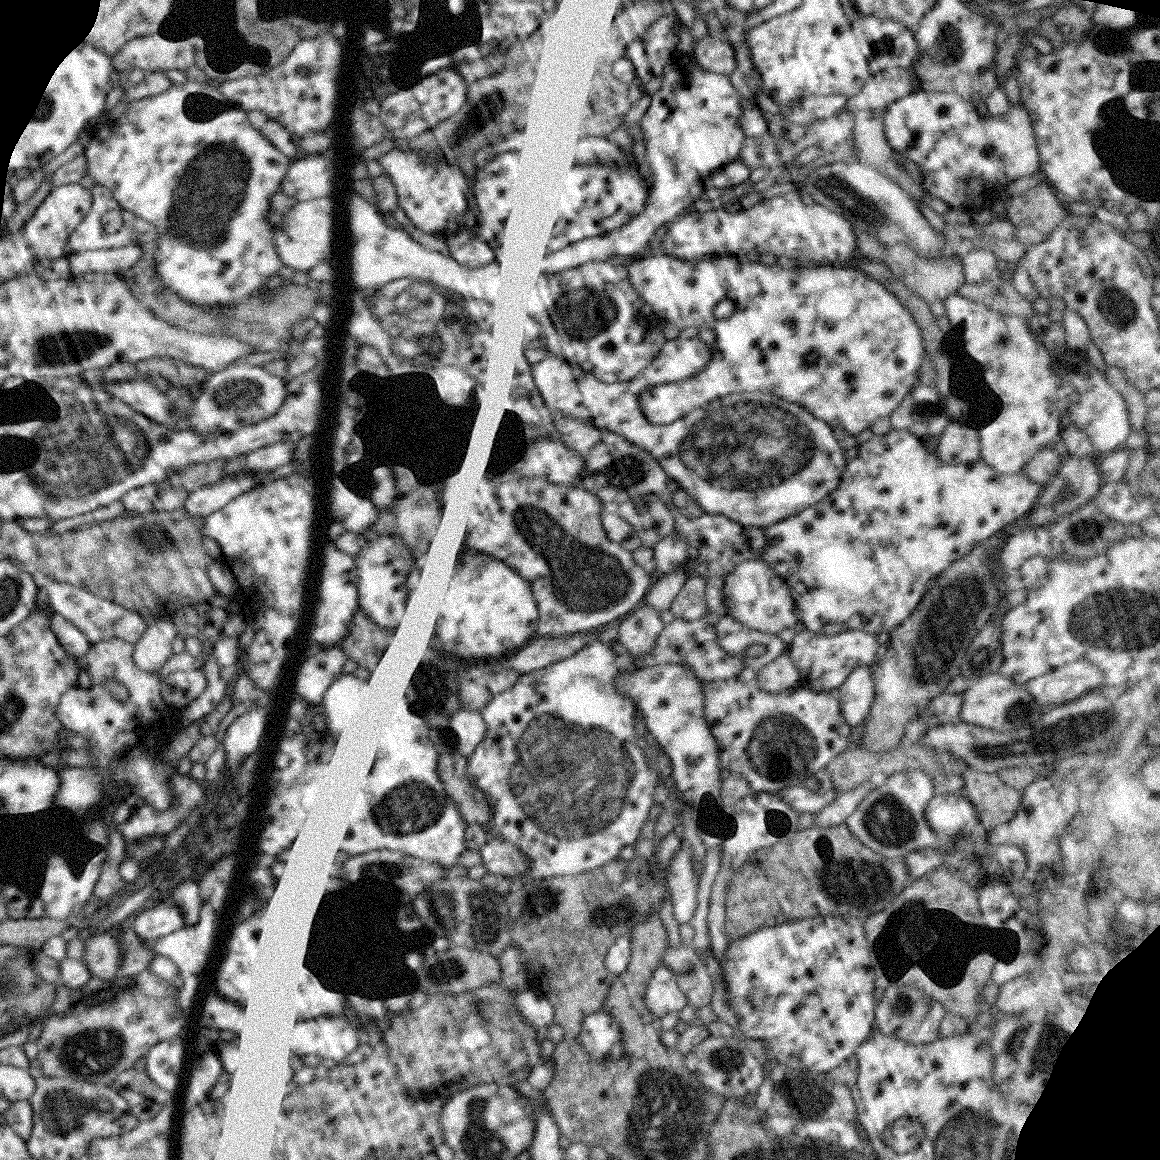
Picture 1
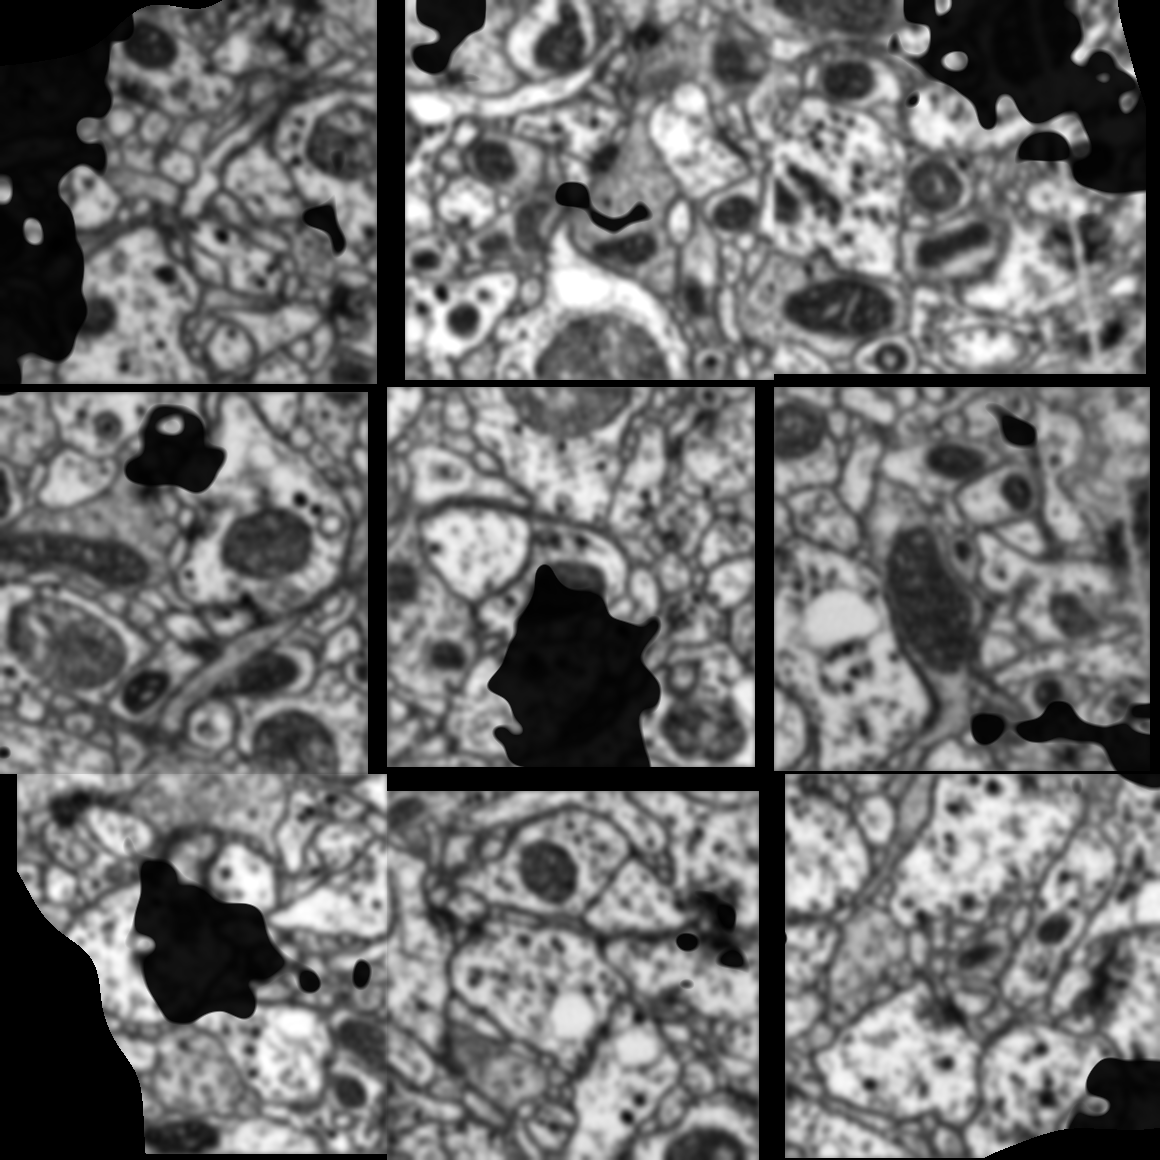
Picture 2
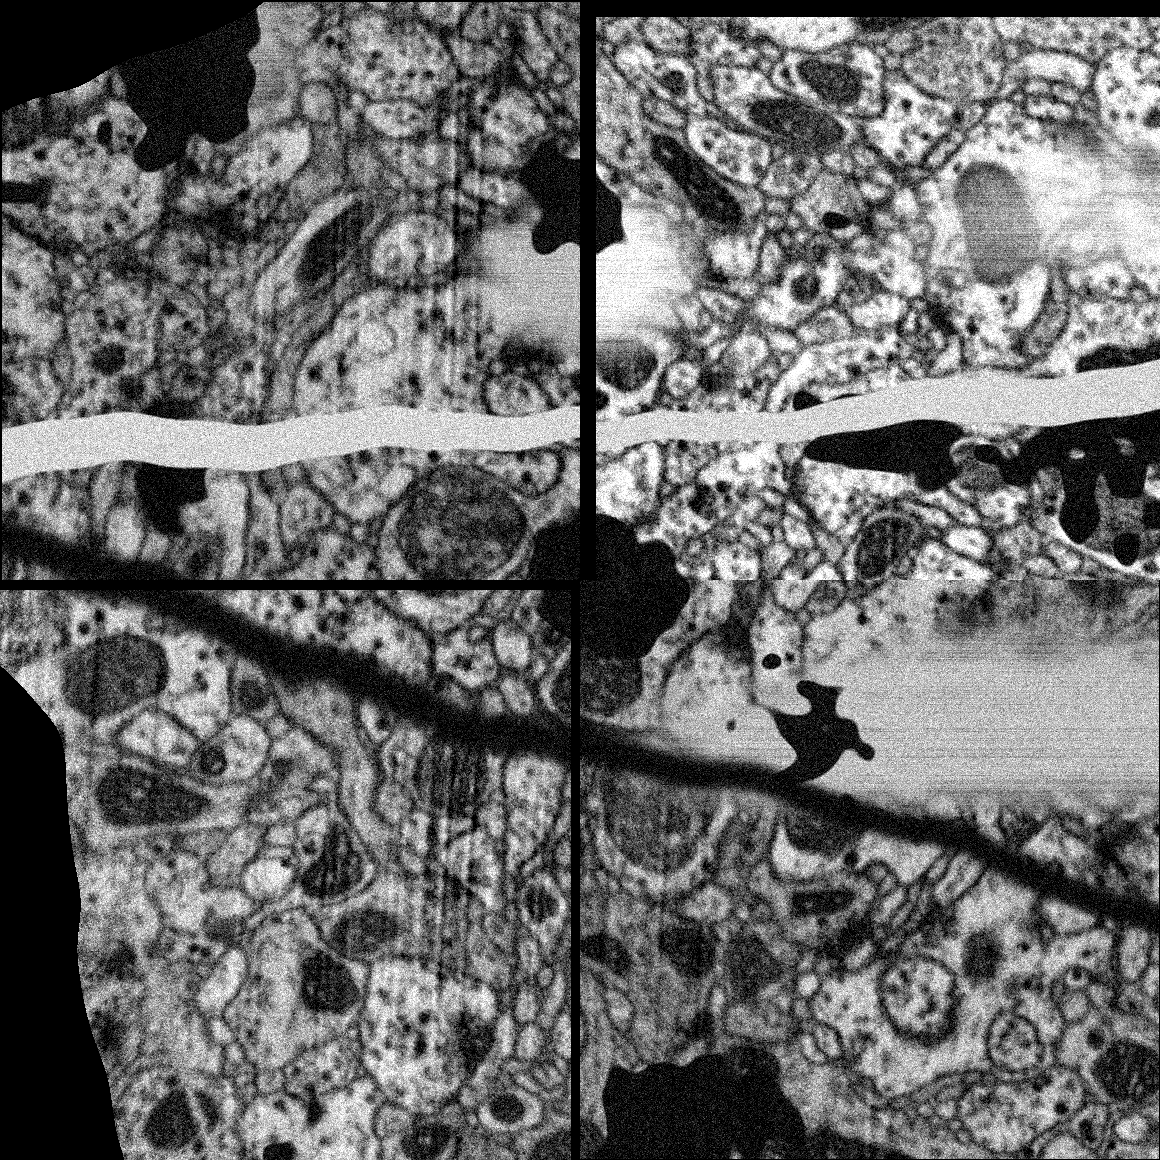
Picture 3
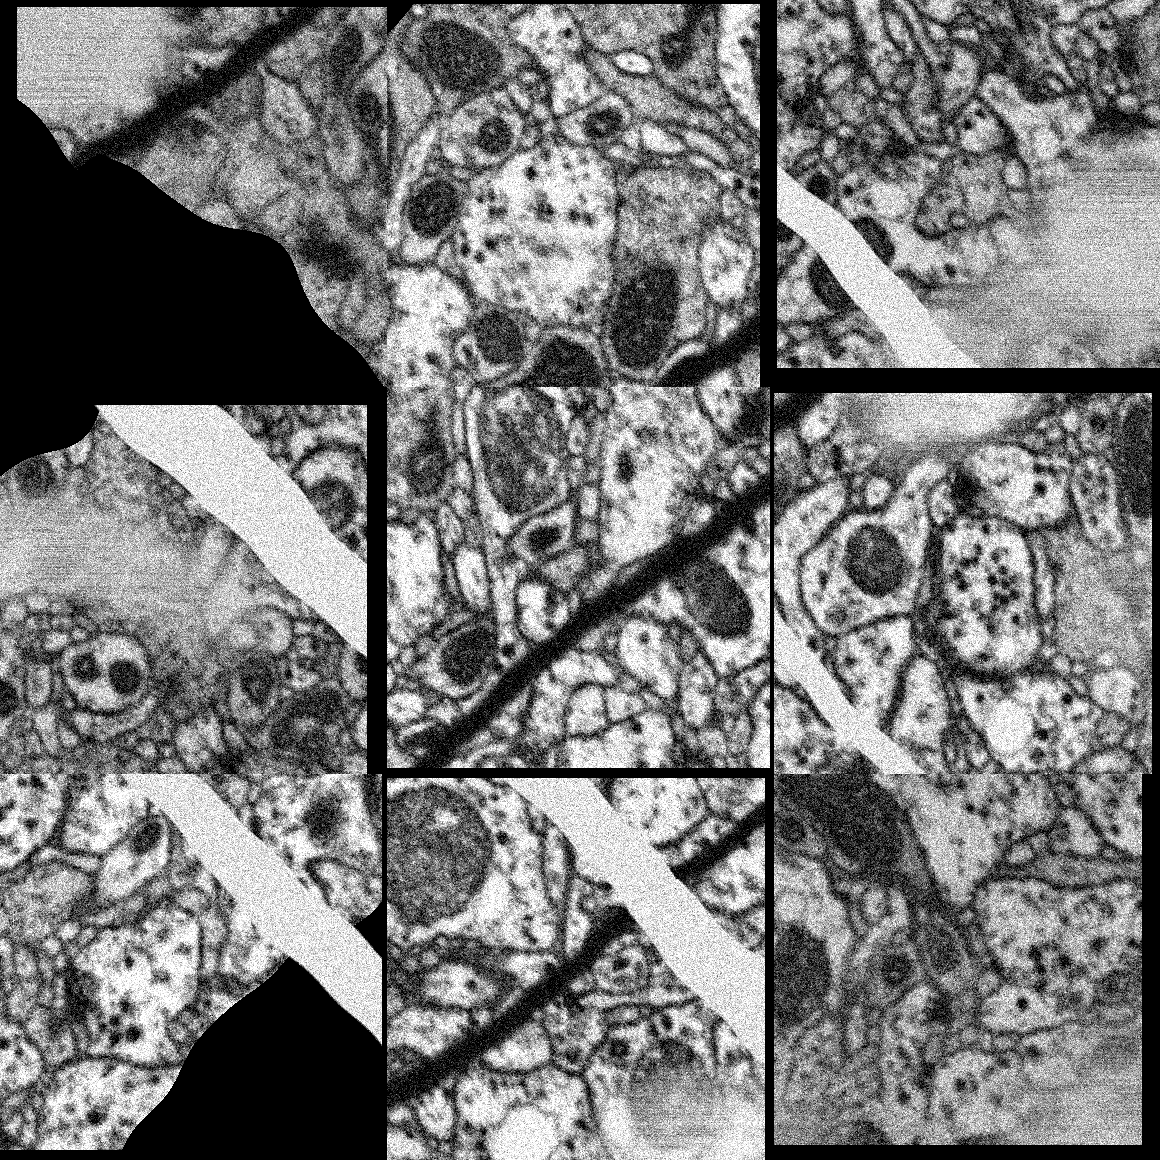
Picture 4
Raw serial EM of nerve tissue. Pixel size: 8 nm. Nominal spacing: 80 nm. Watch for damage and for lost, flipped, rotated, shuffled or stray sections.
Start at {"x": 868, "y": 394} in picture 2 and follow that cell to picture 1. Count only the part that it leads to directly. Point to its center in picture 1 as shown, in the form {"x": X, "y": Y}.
{"x": 801, "y": 800}

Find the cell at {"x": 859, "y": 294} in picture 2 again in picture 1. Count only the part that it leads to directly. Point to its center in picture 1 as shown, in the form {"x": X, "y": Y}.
{"x": 816, "y": 871}

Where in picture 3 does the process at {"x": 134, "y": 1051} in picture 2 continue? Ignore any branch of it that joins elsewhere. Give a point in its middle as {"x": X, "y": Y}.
{"x": 1053, "y": 67}

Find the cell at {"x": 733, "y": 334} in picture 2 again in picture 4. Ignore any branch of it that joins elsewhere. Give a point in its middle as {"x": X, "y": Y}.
{"x": 698, "y": 141}

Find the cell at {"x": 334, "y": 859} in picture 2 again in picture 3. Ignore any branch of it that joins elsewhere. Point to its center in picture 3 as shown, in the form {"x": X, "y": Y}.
{"x": 881, "y": 309}

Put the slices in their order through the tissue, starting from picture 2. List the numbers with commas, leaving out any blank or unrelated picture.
2, 4, 1, 3

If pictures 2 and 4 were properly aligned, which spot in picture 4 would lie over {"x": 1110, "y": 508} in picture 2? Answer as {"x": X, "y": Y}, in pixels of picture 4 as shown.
{"x": 336, "y": 203}

